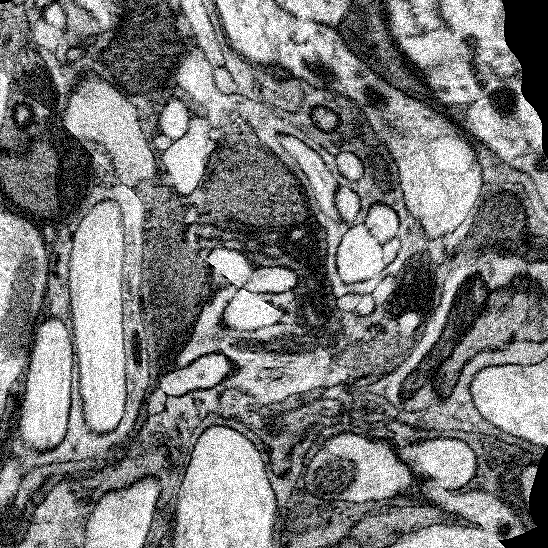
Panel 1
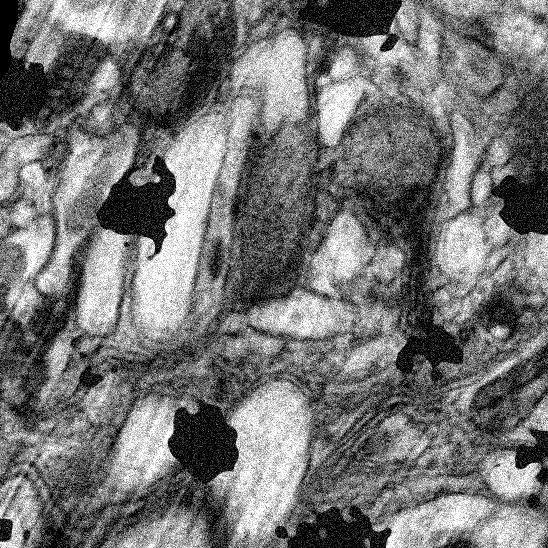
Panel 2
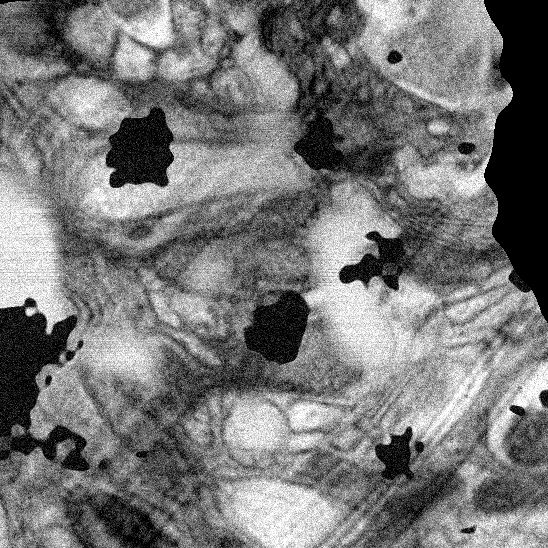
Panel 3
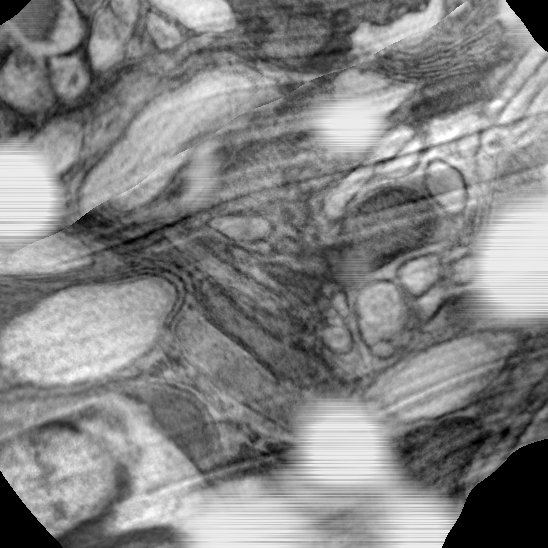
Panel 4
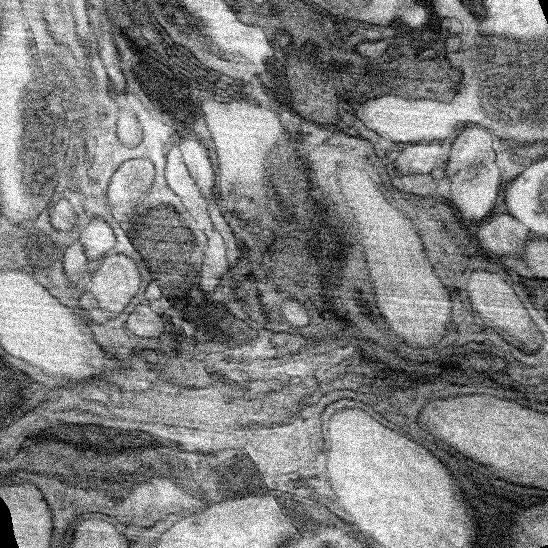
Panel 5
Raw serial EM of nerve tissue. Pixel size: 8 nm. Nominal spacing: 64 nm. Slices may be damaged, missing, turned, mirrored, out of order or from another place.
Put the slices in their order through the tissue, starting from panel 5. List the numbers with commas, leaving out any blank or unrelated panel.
5, 4, 3, 2, 1

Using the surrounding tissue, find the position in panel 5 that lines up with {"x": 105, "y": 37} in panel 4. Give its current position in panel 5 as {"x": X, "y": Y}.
{"x": 483, "y": 185}

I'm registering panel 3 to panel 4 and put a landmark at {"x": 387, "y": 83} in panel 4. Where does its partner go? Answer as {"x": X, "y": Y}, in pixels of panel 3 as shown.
{"x": 373, "y": 216}

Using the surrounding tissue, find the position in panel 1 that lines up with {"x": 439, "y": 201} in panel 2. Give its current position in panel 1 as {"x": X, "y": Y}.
{"x": 319, "y": 234}

